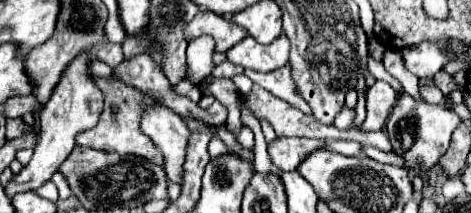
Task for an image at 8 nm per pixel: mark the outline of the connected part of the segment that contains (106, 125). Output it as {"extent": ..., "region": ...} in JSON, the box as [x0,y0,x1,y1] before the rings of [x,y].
{"extent":[77,76,161,164],"region":[[[95,76],[95,84],[103,92],[104,108],[101,112],[101,118],[95,128],[79,132],[77,134],[77,146],[87,146],[93,150],[107,150],[107,152],[117,152],[117,154],[137,154],[143,158],[149,158],[151,162],[161,164],[161,150],[139,130],[141,122],[141,100],[135,100],[135,90],[129,90],[129,86],[121,86],[117,78],[99,78]]]}

